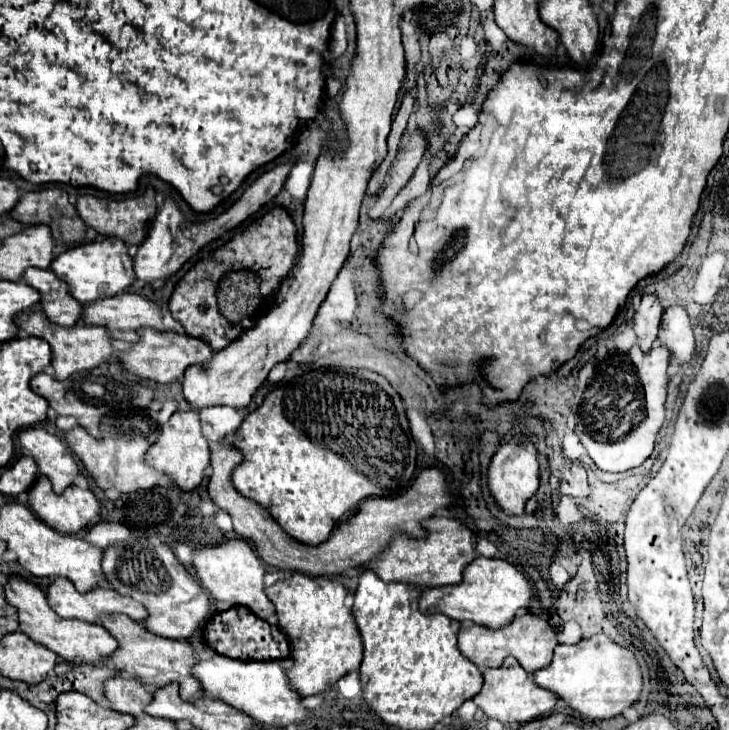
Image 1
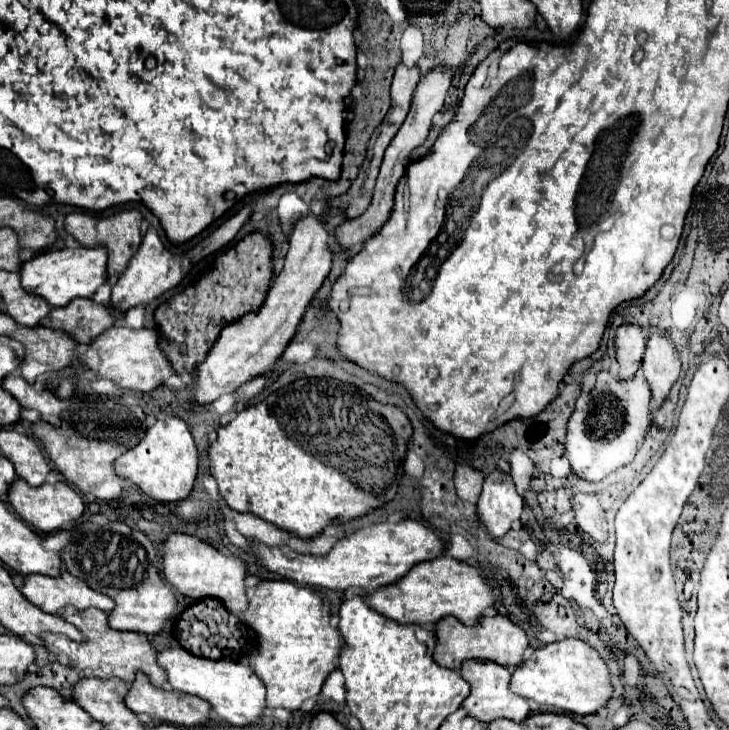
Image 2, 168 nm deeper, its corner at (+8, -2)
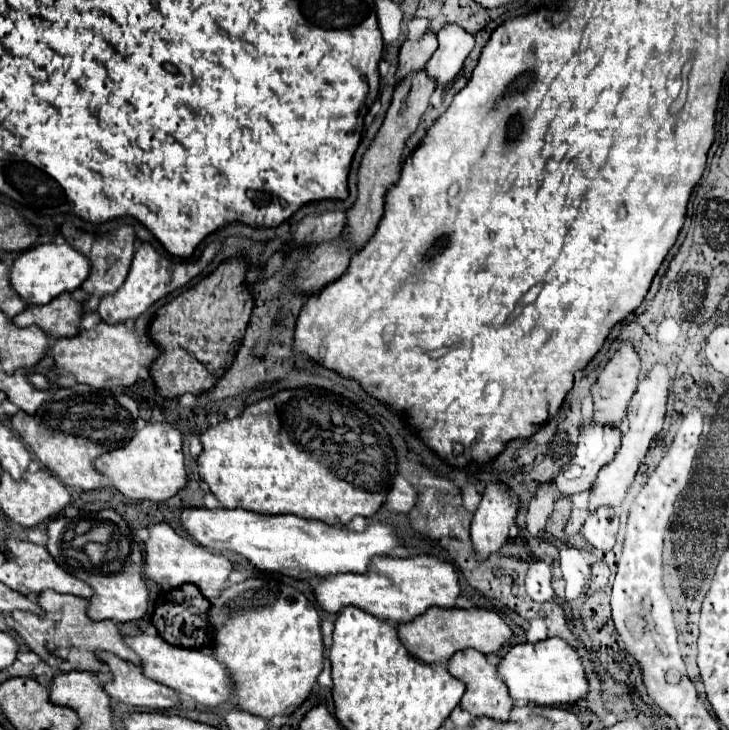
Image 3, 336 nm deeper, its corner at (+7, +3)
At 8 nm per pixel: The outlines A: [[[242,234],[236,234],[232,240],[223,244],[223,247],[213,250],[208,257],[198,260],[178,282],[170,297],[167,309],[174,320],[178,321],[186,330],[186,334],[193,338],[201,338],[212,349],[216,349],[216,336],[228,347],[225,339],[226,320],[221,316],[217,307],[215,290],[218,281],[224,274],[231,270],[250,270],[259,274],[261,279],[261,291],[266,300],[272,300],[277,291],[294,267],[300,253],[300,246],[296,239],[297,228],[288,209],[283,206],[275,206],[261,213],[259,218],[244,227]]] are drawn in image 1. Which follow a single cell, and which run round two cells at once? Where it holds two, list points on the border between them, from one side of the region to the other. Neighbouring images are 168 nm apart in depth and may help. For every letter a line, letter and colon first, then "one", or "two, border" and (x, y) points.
A: one

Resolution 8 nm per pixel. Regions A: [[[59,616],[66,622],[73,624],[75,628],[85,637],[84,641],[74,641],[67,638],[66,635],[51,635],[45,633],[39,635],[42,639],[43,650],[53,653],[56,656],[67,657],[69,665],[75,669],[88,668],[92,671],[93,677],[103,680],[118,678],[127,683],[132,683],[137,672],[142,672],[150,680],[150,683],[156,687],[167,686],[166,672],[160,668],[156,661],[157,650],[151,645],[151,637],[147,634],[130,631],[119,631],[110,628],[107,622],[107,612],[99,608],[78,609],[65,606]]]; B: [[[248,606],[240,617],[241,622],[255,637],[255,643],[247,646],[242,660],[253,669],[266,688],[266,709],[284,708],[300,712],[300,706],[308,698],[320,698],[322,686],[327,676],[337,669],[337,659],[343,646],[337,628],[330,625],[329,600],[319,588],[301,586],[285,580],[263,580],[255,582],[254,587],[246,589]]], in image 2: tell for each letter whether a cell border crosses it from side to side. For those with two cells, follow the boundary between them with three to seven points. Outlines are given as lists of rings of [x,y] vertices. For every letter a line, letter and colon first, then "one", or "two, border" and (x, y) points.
A: one
B: one

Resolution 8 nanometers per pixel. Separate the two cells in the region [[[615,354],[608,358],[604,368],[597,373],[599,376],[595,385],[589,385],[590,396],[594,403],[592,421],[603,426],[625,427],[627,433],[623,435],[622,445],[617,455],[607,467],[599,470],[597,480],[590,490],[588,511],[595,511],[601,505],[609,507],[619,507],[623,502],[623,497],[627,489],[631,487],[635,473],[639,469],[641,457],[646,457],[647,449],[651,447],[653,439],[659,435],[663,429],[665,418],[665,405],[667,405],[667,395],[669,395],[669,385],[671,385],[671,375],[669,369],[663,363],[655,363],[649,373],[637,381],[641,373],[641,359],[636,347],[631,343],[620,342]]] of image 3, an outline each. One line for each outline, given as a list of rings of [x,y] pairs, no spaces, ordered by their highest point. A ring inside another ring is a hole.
[[[620,342],[615,354],[608,358],[604,368],[597,373],[599,376],[595,385],[589,385],[590,396],[594,403],[592,421],[603,426],[623,427],[627,416],[627,408],[638,386],[639,374],[641,373],[641,359],[636,347],[631,343]]]
[[[655,363],[649,373],[638,381],[636,392],[629,402],[627,408],[627,416],[625,420],[625,429],[627,433],[623,435],[622,445],[617,455],[612,459],[611,463],[607,463],[607,467],[599,470],[597,480],[590,490],[588,511],[595,511],[601,505],[609,505],[609,507],[619,507],[623,502],[623,497],[627,493],[627,489],[631,487],[631,481],[634,480],[635,473],[639,469],[639,461],[641,457],[646,457],[647,449],[651,447],[653,439],[659,435],[659,431],[663,429],[665,418],[665,405],[667,405],[667,395],[669,395],[669,385],[671,385],[671,375],[669,369],[663,363]]]

